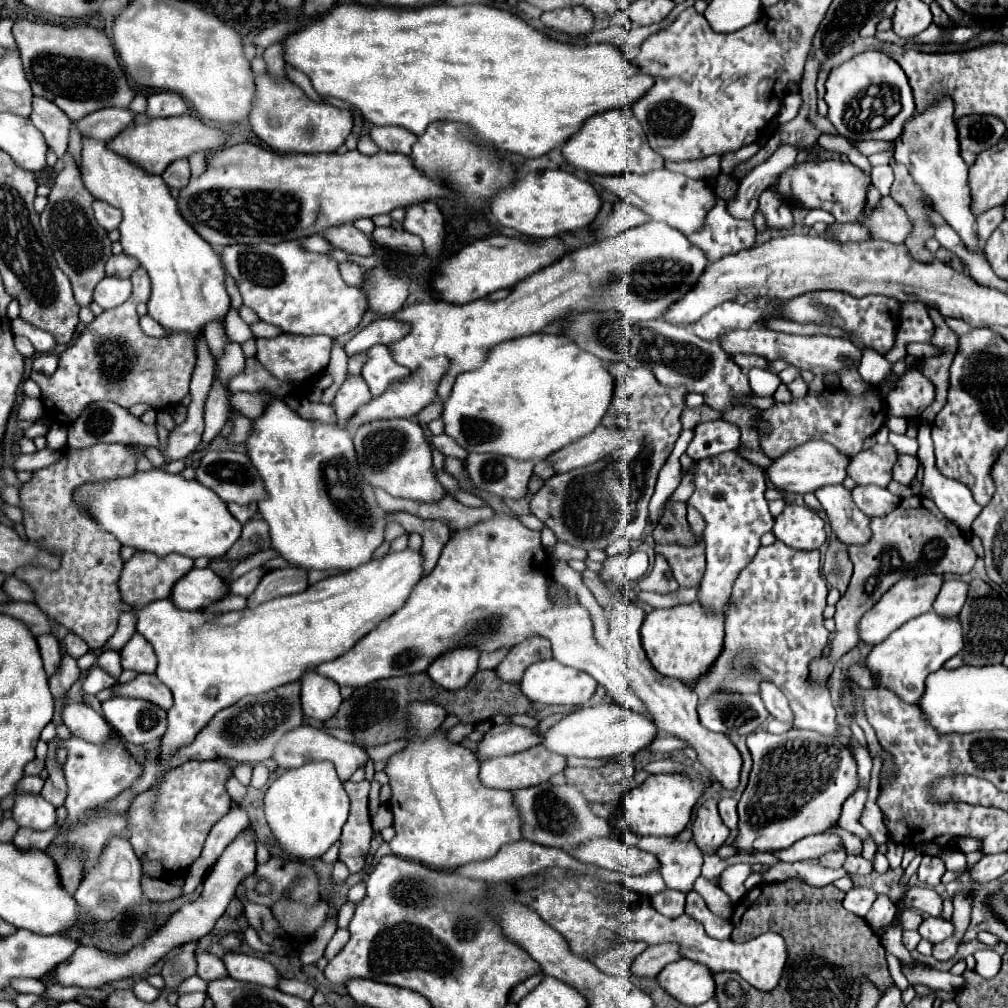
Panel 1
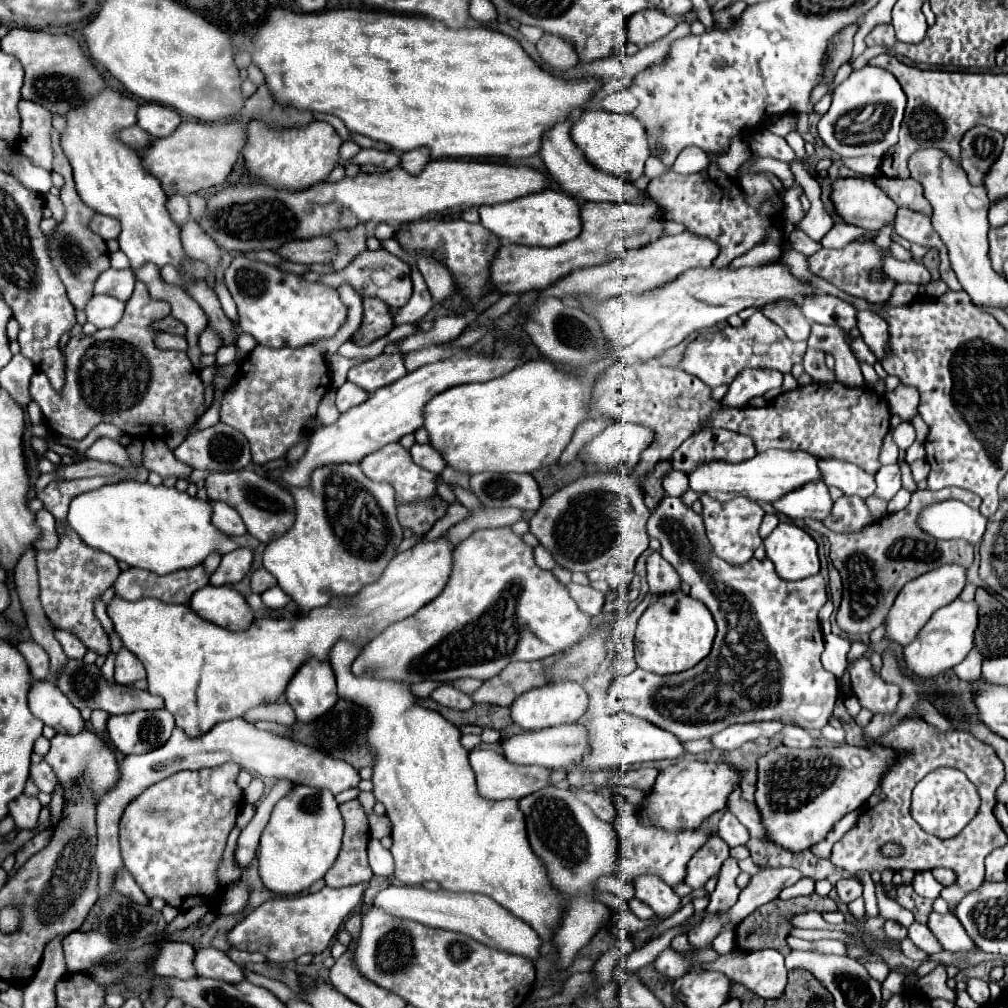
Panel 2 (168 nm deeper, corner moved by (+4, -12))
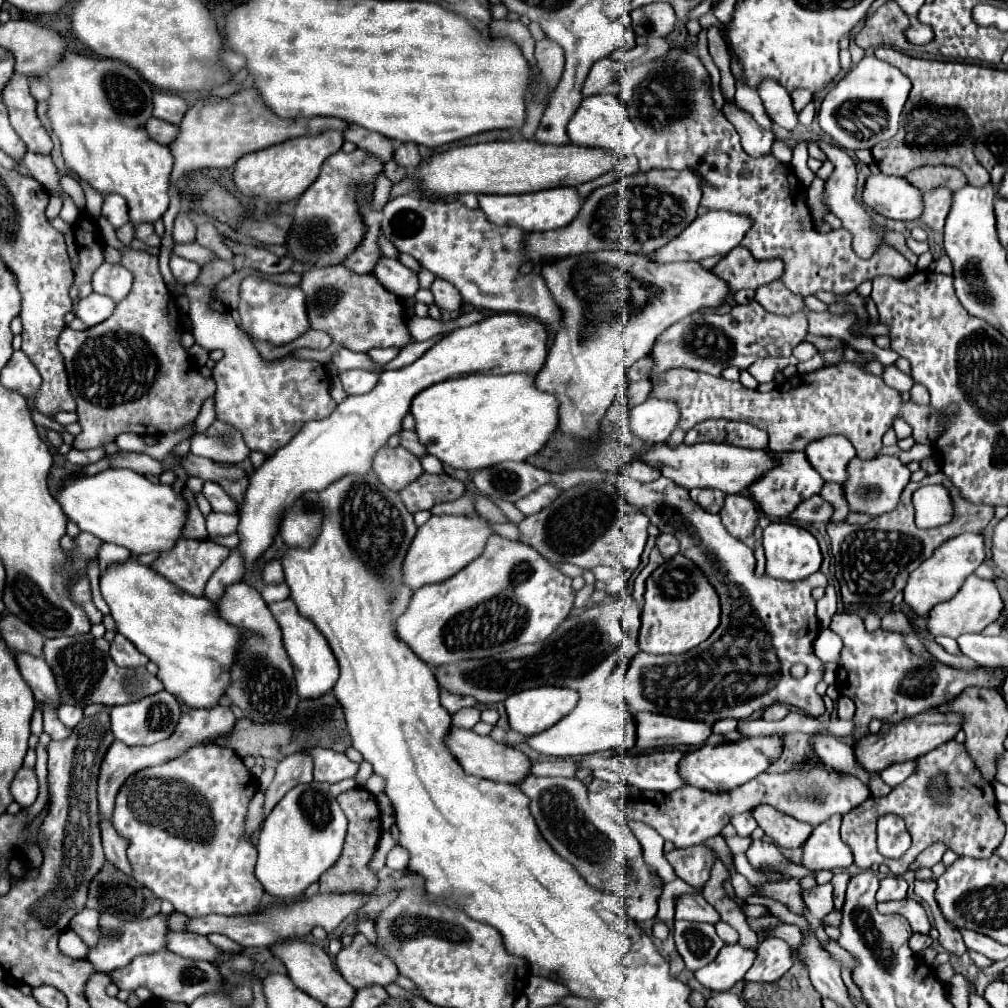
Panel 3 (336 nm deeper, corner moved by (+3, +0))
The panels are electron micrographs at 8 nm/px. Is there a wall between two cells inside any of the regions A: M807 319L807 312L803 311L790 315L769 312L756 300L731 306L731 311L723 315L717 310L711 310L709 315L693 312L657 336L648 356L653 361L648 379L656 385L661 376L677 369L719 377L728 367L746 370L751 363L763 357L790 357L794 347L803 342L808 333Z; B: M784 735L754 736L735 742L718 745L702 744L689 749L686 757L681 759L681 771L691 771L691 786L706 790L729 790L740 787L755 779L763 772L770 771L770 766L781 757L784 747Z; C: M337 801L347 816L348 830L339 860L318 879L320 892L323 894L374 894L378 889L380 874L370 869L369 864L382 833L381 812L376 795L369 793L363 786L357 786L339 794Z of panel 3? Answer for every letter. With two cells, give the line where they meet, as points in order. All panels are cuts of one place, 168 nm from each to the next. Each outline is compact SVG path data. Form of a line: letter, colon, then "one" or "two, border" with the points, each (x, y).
A: one
B: one
C: one

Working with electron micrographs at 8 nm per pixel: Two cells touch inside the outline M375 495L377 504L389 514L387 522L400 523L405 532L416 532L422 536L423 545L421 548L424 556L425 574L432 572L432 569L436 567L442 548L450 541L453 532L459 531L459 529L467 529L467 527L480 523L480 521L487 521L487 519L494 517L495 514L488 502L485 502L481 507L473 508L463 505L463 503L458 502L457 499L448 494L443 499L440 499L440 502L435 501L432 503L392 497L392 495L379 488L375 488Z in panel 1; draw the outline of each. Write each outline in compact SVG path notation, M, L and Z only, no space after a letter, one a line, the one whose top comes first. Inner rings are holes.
M375 488L375 495L377 504L380 505L381 509L385 509L388 514L406 511L424 520L445 520L451 525L453 532L459 531L459 529L467 529L467 527L480 523L480 521L487 521L495 514L488 502L485 502L481 507L473 508L463 505L448 494L440 499L440 502L432 503L392 497L379 488Z
M406 511L389 513L387 522L402 524L405 532L416 532L423 540L422 554L424 556L425 574L432 572L444 545L450 541L453 534L451 525L445 520L424 520Z

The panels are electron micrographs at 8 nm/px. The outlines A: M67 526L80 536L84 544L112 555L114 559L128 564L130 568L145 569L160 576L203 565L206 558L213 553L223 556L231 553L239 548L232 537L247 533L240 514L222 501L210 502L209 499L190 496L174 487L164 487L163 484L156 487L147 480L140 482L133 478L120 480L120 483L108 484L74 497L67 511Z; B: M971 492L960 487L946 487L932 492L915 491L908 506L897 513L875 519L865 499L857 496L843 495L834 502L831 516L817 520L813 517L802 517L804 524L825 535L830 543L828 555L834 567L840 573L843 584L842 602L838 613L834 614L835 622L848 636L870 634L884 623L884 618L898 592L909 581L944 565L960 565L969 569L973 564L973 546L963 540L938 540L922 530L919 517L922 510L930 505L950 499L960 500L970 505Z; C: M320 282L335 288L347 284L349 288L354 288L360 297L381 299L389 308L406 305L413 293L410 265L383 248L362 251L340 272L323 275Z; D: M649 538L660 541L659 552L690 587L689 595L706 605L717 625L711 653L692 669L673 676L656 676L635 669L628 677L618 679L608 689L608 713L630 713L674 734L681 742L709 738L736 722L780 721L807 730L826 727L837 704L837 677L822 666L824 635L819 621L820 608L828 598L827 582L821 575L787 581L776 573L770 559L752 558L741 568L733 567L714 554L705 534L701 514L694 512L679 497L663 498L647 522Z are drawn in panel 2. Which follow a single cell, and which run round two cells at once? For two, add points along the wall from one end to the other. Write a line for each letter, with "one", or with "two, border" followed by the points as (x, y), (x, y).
A: two, border (211, 502), (212, 522), (231, 537)
B: two, border (877, 520), (871, 522), (866, 527), (851, 532), (837, 532), (828, 527), (823, 521)
C: one
D: one

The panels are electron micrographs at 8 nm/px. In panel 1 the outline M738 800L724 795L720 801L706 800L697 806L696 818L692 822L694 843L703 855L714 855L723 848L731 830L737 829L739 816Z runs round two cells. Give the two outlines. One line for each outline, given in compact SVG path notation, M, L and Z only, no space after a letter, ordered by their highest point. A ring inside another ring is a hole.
M728 794L724 795L720 801L717 802L717 807L720 812L720 817L724 822L724 825L728 827L728 829L737 829L737 825L739 822L739 816L737 812L738 800L729 796Z
M706 800L697 806L696 818L692 822L694 843L703 855L714 855L723 848L731 829L728 829L720 817L716 800Z

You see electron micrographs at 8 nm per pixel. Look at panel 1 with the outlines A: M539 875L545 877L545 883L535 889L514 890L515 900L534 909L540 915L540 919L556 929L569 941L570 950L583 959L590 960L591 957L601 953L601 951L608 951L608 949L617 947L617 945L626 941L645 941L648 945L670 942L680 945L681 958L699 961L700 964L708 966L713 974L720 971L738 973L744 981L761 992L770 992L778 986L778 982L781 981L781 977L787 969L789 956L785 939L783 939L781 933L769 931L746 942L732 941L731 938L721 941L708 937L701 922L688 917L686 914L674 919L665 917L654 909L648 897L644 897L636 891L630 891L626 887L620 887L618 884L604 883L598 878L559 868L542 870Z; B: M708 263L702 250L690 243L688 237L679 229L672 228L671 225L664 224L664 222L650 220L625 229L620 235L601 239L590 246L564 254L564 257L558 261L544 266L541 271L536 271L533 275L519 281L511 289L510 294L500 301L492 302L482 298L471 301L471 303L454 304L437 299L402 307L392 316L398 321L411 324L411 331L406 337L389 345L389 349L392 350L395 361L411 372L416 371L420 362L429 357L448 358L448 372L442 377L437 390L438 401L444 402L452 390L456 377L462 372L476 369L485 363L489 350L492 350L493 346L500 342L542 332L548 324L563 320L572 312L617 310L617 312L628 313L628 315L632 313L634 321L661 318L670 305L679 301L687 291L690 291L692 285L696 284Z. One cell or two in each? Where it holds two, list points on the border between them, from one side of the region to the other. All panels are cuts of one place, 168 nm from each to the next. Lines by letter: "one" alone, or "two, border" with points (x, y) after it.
A: one
B: one

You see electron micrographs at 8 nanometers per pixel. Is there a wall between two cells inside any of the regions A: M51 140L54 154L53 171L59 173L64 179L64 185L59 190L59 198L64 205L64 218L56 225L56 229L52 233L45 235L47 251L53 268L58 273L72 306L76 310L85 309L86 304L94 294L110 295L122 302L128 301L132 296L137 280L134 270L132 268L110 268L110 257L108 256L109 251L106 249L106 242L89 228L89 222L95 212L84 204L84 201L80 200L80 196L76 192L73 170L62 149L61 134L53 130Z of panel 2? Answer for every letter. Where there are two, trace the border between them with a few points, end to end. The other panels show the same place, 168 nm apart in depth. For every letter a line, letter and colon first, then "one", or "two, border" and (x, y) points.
A: two, border (111, 268), (106, 269), (97, 278), (93, 287), (94, 293)

